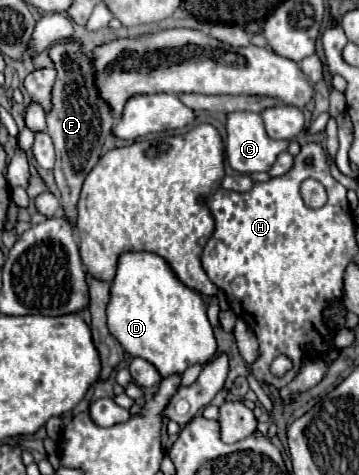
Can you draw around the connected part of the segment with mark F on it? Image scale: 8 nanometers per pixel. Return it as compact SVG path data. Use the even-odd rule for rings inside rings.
M58 42L50 48L50 58L54 60L54 68L58 70L58 78L52 92L52 112L46 116L48 134L56 148L56 166L54 178L62 192L62 206L64 214L74 220L76 216L76 202L80 196L80 188L88 172L96 166L100 158L102 144L106 136L112 132L114 118L110 116L110 108L98 98L94 90L92 66L90 58L80 52L80 48L72 42Z

